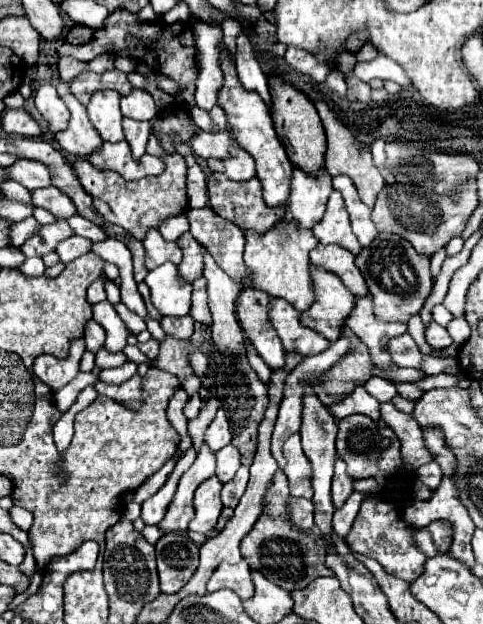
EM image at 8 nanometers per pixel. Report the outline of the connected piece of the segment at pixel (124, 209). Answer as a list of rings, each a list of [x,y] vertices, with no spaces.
[[[152,129],[152,135],[148,139],[146,153],[160,157],[166,167],[160,175],[150,175],[150,177],[144,177],[140,181],[132,181],[132,183],[124,181],[122,177],[106,177],[106,171],[94,169],[86,159],[78,159],[74,163],[74,169],[76,169],[80,183],[94,199],[96,211],[106,221],[120,225],[122,229],[126,229],[130,235],[134,235],[140,241],[146,239],[148,229],[156,229],[156,227],[160,227],[160,223],[166,217],[184,213],[188,209],[188,195],[186,195],[186,169],[188,167],[186,167],[184,157],[178,153],[166,153],[162,149],[160,137],[158,137],[158,133],[154,133],[154,129]]]

